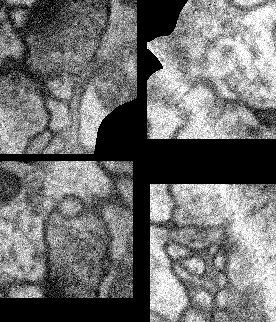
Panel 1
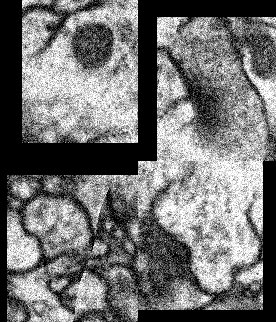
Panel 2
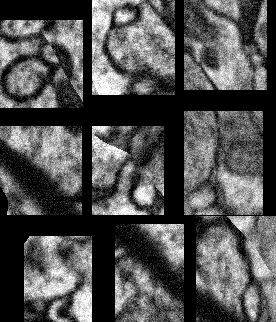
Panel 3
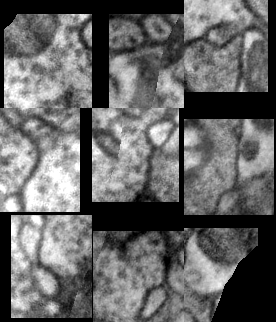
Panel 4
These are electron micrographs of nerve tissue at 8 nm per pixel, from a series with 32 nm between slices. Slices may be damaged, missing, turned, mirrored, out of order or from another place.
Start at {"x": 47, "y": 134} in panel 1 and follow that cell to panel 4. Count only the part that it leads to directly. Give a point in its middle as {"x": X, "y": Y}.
{"x": 155, "y": 298}

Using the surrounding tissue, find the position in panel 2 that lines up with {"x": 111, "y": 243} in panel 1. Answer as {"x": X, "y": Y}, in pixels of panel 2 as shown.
{"x": 231, "y": 25}

